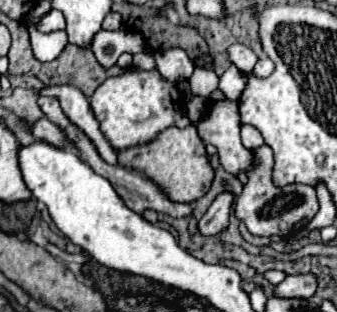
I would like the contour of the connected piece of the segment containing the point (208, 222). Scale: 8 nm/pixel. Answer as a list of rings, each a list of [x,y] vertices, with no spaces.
[[[223,190],[213,204],[209,206],[209,210],[205,212],[205,216],[199,220],[199,230],[205,236],[213,236],[219,234],[227,228],[229,222],[229,212],[231,212],[231,204],[233,204],[235,196],[229,190]]]

